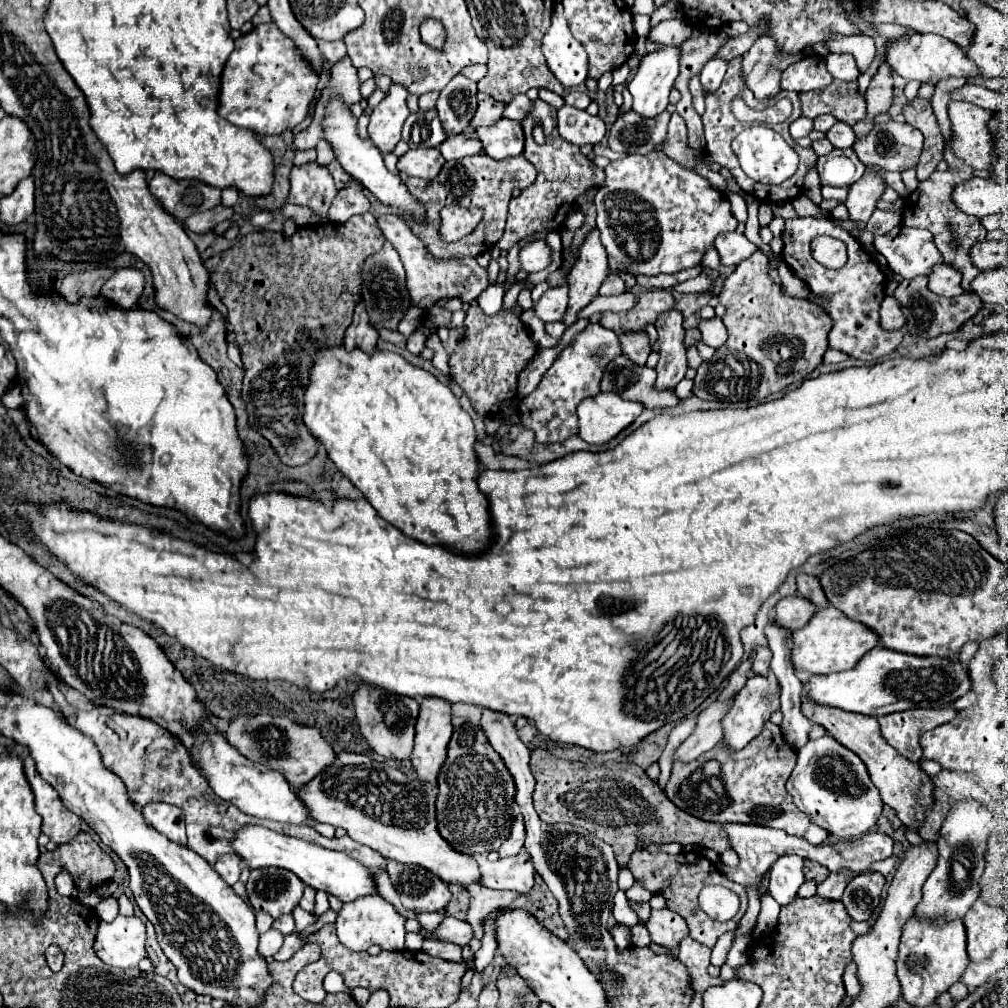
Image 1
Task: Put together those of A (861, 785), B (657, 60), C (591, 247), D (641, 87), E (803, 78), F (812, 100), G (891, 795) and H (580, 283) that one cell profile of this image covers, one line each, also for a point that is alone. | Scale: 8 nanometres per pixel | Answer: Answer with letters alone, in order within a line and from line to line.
A
B D
C H
E
F
G

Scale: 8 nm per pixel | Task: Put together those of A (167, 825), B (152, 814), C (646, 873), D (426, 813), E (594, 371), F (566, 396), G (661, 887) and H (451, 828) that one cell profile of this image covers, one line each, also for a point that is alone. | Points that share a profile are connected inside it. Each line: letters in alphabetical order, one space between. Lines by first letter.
A B
C G
D
E F
H

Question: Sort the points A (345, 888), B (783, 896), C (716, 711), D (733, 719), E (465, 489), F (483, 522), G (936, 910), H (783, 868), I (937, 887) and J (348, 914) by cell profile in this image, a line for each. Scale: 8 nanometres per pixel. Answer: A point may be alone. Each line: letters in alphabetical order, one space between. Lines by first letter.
A
B H
C
D
E F
G I
J

